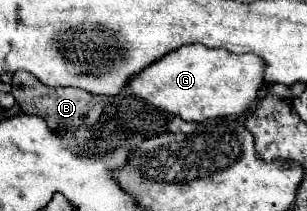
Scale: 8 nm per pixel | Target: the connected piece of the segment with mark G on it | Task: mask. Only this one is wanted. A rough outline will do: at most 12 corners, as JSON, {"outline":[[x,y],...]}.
{"outline":[[187,44],[125,90],[187,122],[243,114],[261,60]]}

